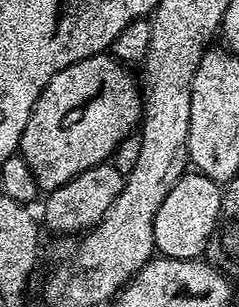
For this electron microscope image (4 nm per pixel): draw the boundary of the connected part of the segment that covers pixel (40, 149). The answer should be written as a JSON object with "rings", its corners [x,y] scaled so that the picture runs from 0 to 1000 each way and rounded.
{"rings":[[[423,176],[343,189],[209,254],[142,332],[75,485],[167,616],[238,612],[343,554],[439,531],[510,450],[556,440],[594,388],[594,300],[573,251],[536,235],[481,182]]]}

